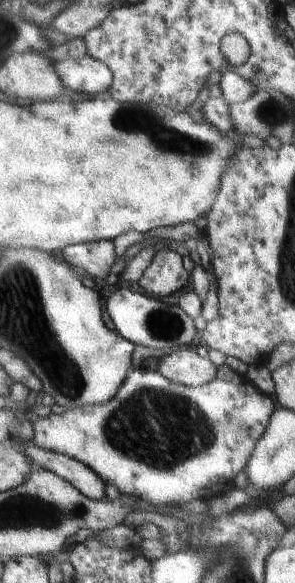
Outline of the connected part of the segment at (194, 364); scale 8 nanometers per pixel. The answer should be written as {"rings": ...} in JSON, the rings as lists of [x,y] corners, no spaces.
{"rings":[[[190,347],[163,357],[159,370],[175,383],[196,388],[215,381],[220,368],[217,368],[203,349],[193,351]]]}

